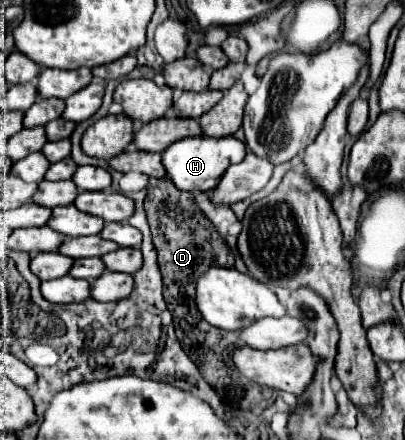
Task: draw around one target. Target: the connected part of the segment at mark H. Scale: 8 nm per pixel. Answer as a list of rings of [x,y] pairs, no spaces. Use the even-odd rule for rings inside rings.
[[[189,137],[173,143],[163,151],[163,165],[167,169],[169,179],[181,189],[181,191],[193,191],[199,189],[201,193],[209,193],[219,185],[219,179],[223,177],[225,169],[231,163],[243,161],[247,155],[245,143],[239,141],[237,137],[221,137],[221,139],[211,139],[211,137]]]

